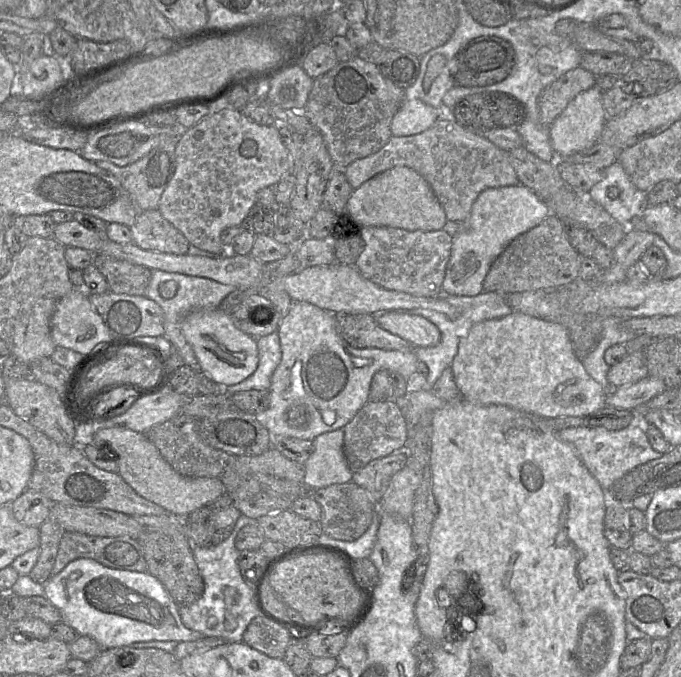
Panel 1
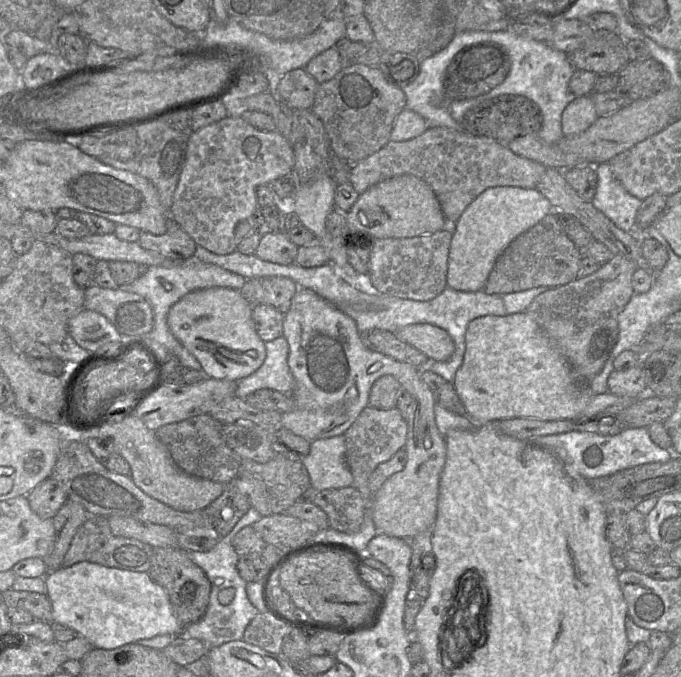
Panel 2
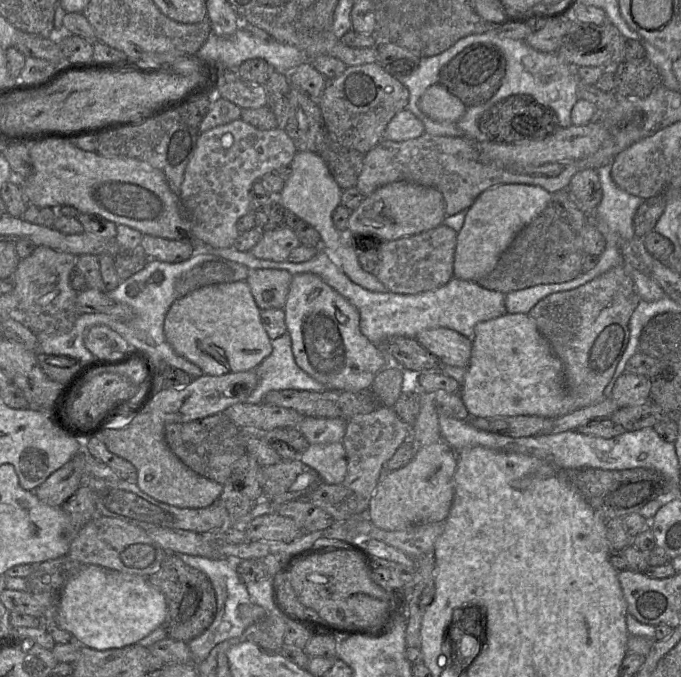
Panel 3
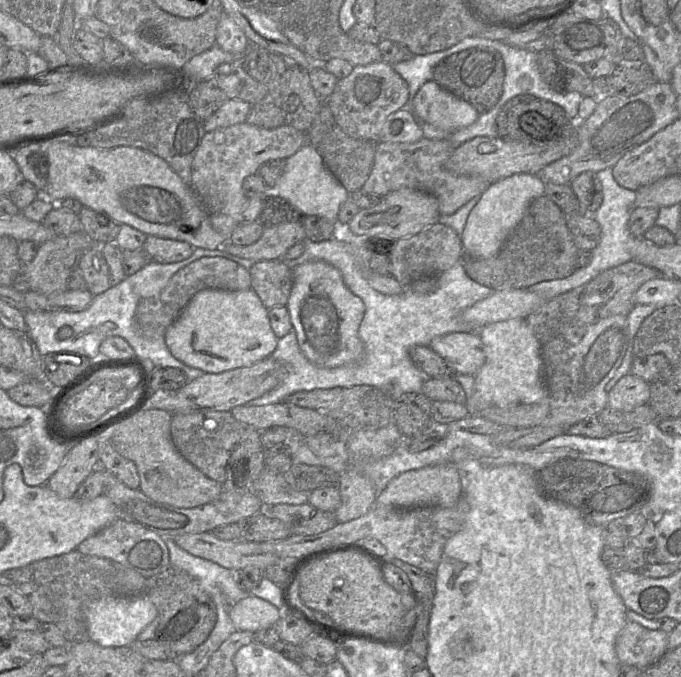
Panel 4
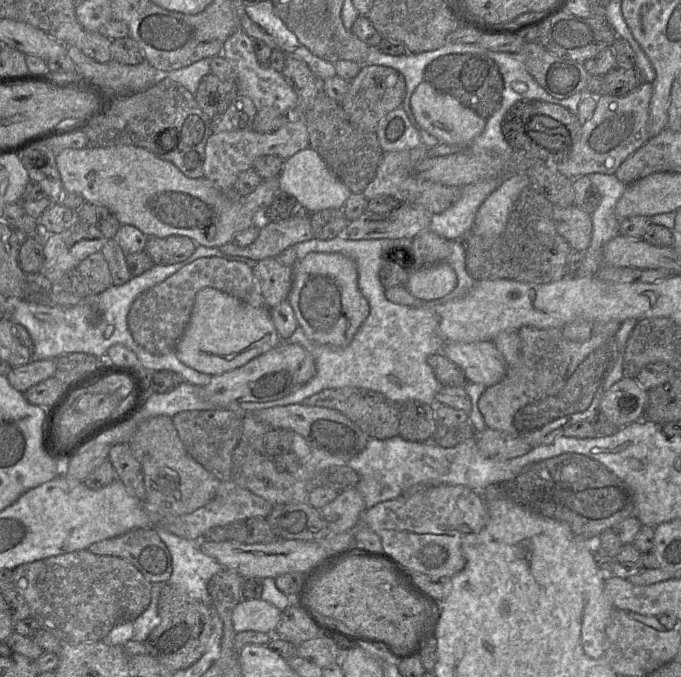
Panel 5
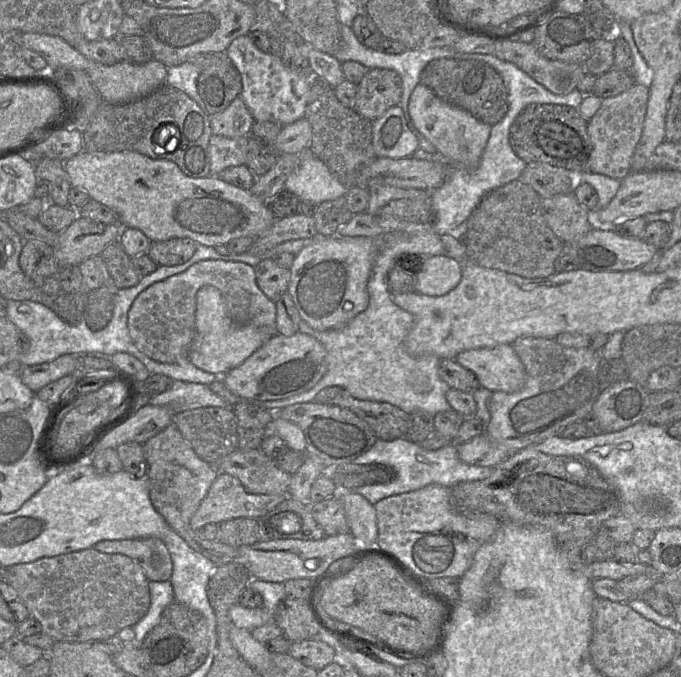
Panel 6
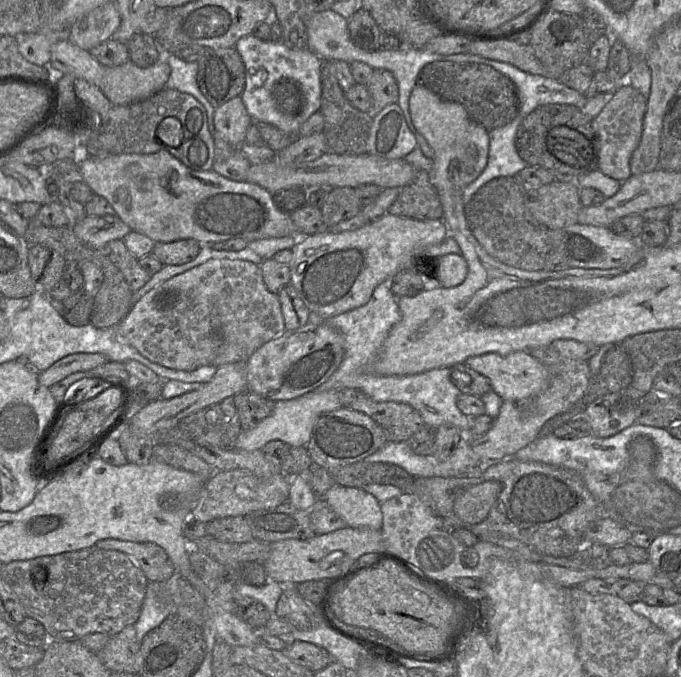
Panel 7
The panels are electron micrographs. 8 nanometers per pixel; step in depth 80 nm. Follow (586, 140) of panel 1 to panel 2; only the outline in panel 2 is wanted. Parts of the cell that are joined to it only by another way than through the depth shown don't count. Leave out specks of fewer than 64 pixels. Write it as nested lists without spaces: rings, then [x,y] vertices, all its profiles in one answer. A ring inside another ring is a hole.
[[[590,95],[572,98],[562,113],[561,126],[564,136],[571,136],[589,128],[598,118]]]

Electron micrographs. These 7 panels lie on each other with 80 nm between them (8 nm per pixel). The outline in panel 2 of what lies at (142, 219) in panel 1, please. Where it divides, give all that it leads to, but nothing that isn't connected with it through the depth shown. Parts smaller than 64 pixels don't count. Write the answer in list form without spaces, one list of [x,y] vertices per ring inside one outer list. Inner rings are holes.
[[[171,218],[164,234],[141,232],[138,243],[144,249],[158,252],[172,261],[185,261],[196,251],[194,240]]]

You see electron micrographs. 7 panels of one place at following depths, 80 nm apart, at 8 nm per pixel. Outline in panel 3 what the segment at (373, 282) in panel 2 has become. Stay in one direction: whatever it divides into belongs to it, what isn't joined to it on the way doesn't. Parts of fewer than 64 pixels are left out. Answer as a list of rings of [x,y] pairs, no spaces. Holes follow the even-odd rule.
[[[441,224],[416,235],[382,241],[378,249],[380,260],[378,270],[373,274],[387,291],[397,294],[419,294],[435,290],[453,277],[456,239],[457,232]]]

